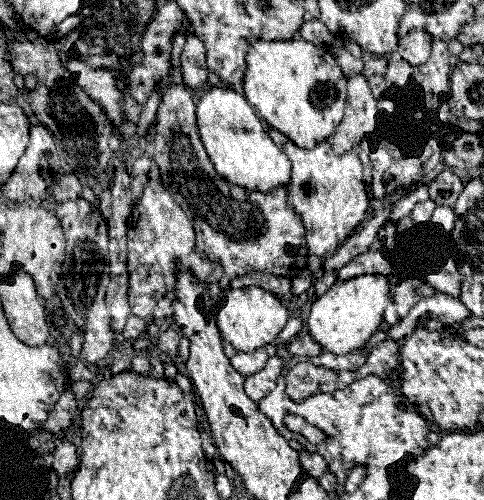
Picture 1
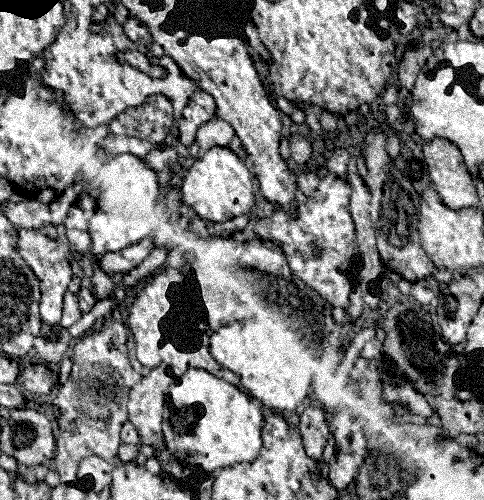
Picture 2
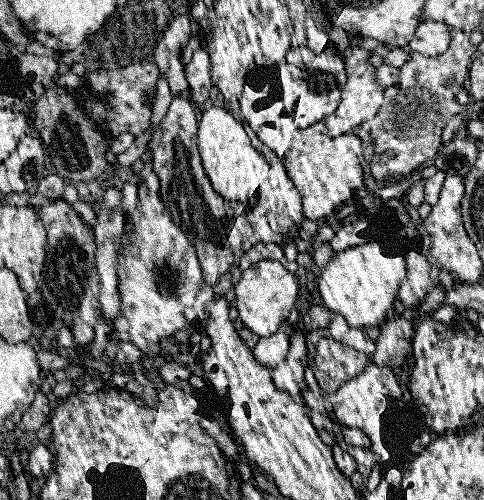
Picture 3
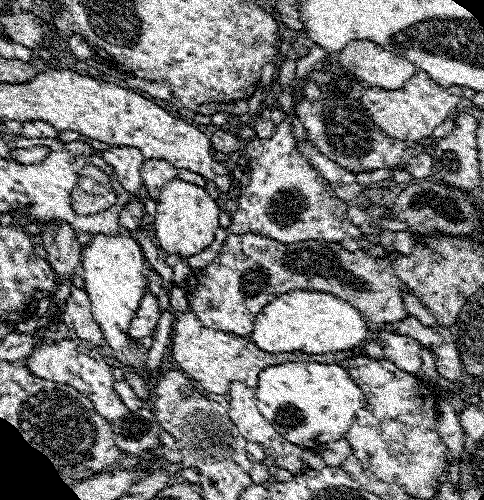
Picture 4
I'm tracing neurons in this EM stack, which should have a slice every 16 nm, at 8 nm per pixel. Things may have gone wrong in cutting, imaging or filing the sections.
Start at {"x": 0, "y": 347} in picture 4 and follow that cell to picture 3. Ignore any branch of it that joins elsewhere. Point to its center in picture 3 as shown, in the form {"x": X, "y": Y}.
{"x": 479, "y": 297}

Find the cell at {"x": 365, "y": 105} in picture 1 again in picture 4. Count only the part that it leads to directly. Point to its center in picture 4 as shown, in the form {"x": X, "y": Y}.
{"x": 252, "y": 425}

